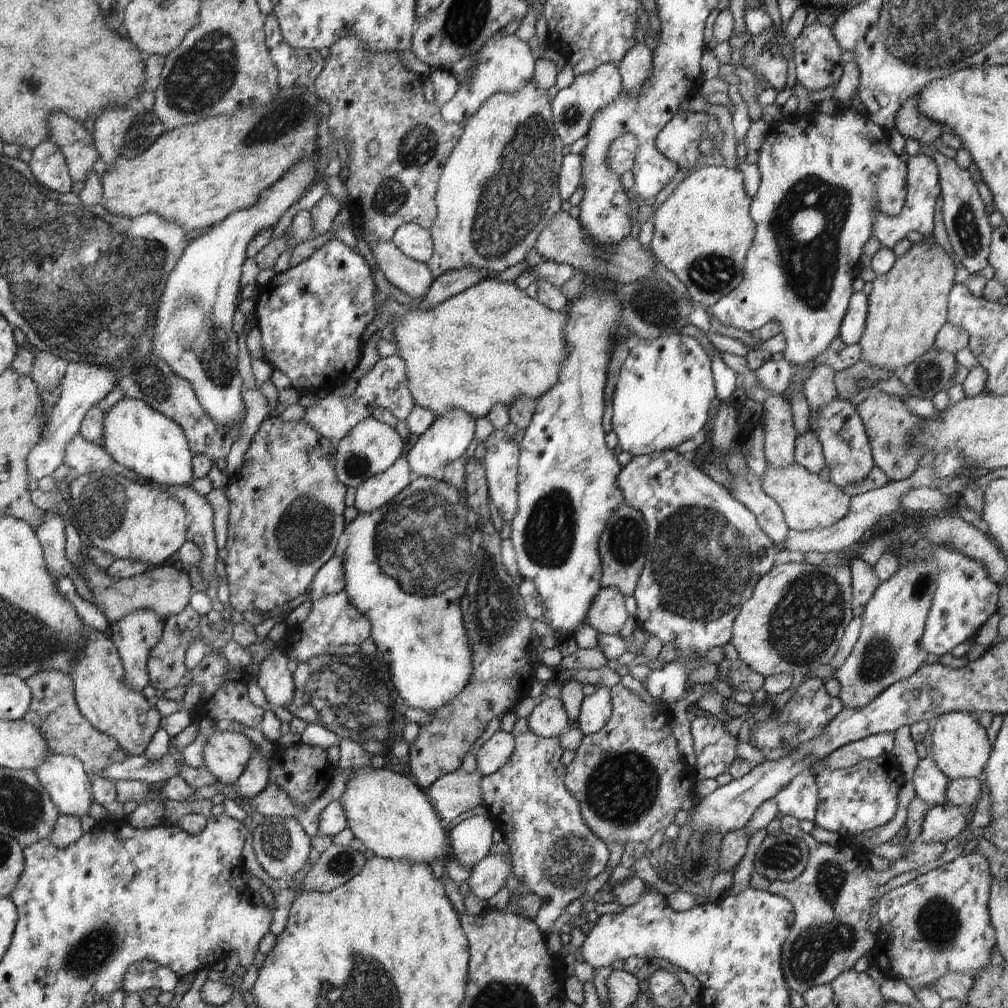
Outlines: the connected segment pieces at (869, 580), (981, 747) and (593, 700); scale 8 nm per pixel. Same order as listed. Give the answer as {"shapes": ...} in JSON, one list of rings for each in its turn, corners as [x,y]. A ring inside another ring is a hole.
{"shapes":[[[[860,558],[852,559],[849,564],[851,570],[851,591],[853,594],[852,608],[854,618],[864,614],[865,606],[881,580],[876,576],[872,567]]],[[[968,711],[941,714],[932,728],[934,755],[931,758],[940,772],[950,781],[980,776],[987,765],[992,749],[986,729]]],[[[596,686],[596,691],[582,701],[577,722],[578,728],[585,735],[602,730],[609,721],[613,711],[609,690],[607,687]]]]}

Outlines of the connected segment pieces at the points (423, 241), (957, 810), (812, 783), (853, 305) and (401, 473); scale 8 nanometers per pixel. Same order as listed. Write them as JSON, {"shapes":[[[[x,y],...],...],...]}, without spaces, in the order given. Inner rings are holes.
{"shapes":[[[[408,223],[399,226],[392,241],[396,248],[415,261],[427,264],[433,255],[431,232],[418,224]]],[[[952,803],[932,806],[921,828],[921,840],[947,843],[948,840],[957,838],[968,828],[966,815],[970,809]]],[[[814,771],[797,774],[773,798],[778,810],[800,820],[814,820],[817,811],[818,787]]],[[[853,291],[848,310],[840,325],[840,338],[846,345],[858,345],[863,335],[868,316],[869,296],[863,291]]],[[[402,454],[387,471],[371,476],[358,486],[354,506],[360,513],[371,513],[400,494],[413,478],[407,456]]]]}

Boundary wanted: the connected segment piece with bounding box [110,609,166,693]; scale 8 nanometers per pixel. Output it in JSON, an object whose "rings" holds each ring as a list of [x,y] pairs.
{"rings":[[[138,609],[110,624],[111,639],[116,645],[125,670],[125,685],[137,693],[142,693],[142,690],[149,685],[147,660],[151,650],[158,644],[162,636],[165,621],[166,619],[158,615],[156,611]]]}

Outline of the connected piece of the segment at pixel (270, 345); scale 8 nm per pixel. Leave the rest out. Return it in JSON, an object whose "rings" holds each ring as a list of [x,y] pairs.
{"rings":[[[339,239],[330,240],[309,259],[274,275],[267,284],[260,286],[254,314],[261,332],[265,360],[268,360],[274,370],[282,370],[294,388],[313,394],[317,390],[331,393],[346,383],[358,366],[364,348],[362,332],[375,316],[374,292],[373,274],[363,256]]]}

